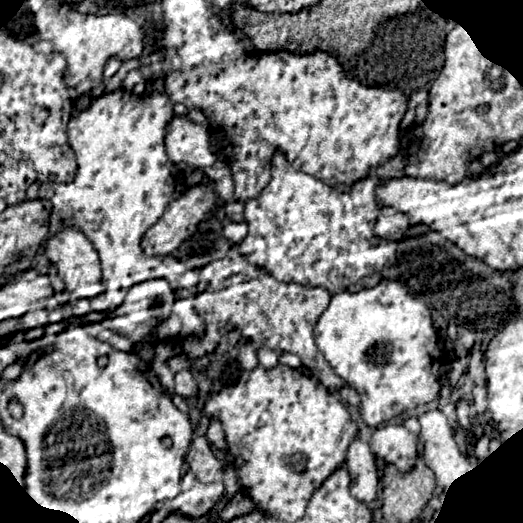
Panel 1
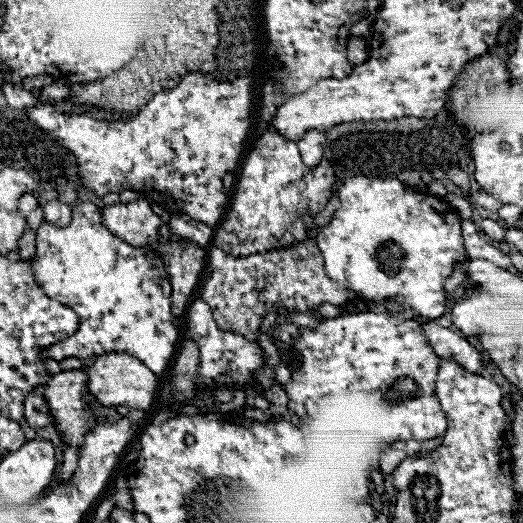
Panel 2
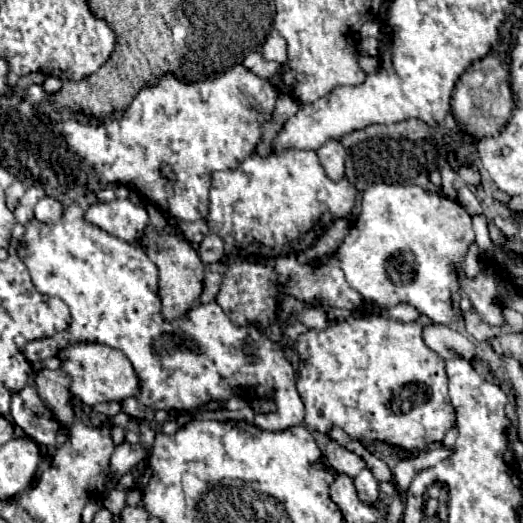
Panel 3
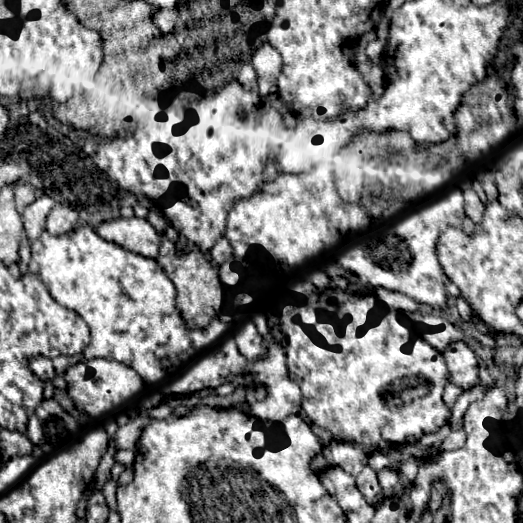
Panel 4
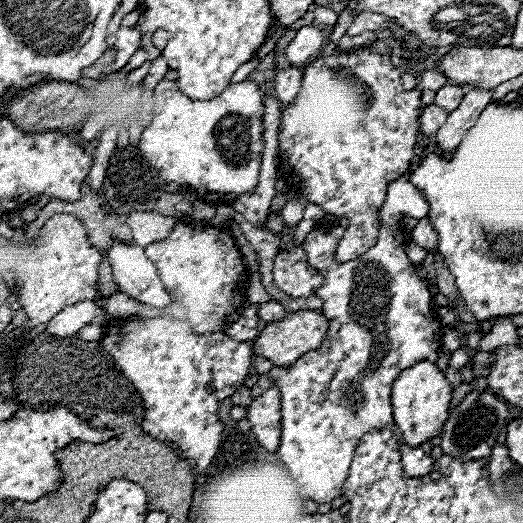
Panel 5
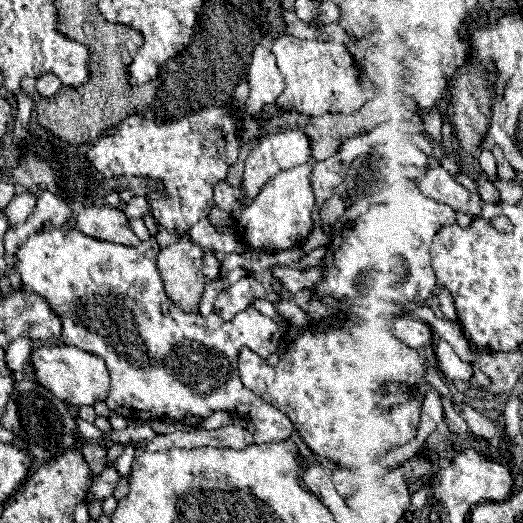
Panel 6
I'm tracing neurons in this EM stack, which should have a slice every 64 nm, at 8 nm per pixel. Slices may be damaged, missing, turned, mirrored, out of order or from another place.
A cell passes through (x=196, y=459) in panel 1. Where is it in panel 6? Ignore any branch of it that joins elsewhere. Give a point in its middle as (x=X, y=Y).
(x=346, y=480)

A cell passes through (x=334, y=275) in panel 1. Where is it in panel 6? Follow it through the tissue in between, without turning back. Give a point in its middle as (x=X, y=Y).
(x=281, y=218)

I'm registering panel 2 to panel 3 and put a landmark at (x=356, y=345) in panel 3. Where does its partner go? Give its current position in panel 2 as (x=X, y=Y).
(x=342, y=341)

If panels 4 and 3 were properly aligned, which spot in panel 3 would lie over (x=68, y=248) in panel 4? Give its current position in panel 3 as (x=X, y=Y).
(x=53, y=234)

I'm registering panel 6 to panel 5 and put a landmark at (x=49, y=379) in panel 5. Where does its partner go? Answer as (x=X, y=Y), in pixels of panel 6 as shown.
(x=217, y=31)

